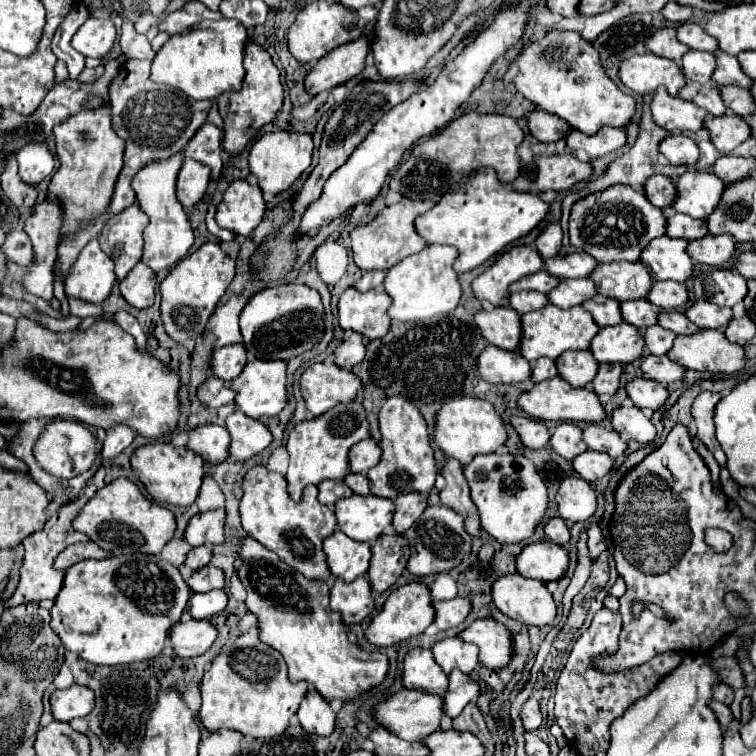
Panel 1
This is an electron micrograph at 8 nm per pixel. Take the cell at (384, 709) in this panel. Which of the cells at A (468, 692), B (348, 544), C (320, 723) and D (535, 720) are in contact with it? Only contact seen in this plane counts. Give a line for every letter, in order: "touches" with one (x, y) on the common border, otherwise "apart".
A: touches (442, 704)
B: apart
C: apart
D: apart

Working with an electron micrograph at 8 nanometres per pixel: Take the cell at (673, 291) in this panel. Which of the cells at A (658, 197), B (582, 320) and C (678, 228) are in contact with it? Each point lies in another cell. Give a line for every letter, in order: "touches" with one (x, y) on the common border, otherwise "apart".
A: apart
B: apart
C: apart

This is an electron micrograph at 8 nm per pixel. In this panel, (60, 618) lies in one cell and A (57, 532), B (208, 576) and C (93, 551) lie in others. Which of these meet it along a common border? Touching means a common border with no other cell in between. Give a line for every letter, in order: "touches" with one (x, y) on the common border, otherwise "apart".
A: touches (61, 585)
B: touches (187, 586)
C: touches (86, 558)

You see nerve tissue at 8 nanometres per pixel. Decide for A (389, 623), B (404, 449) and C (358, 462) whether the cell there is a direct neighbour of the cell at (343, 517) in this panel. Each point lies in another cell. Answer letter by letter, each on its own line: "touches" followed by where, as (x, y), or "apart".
A: apart
B: touches (381, 496)
C: apart

